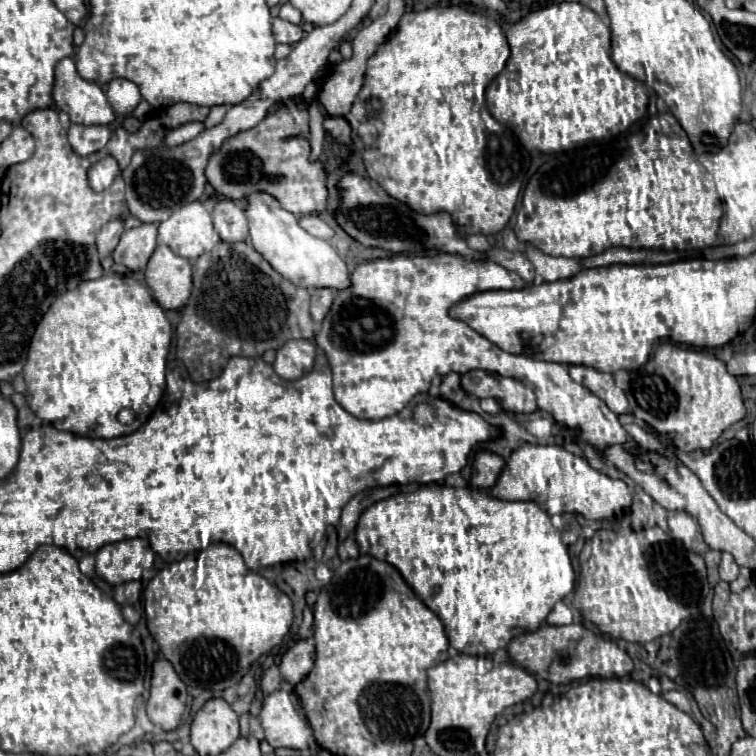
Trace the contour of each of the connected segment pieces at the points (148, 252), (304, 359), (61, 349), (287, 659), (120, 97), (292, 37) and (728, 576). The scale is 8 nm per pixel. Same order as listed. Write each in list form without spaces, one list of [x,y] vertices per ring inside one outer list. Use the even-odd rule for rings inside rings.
[[[140,225],[124,231],[118,247],[114,249],[114,261],[126,265],[132,271],[144,271],[148,259],[156,249],[156,231],[158,225]]]
[[[290,339],[276,351],[274,371],[288,381],[300,379],[314,365],[316,347],[308,339]]]
[[[118,273],[84,281],[76,289],[62,293],[50,305],[32,335],[28,361],[22,371],[26,381],[26,401],[42,421],[60,431],[70,431],[90,439],[130,435],[148,421],[166,391],[166,355],[170,341],[172,325],[146,285]],[[122,409],[132,409],[136,413],[132,425],[118,423],[116,415]]]
[[[304,639],[282,655],[280,675],[290,683],[298,683],[308,675],[312,665],[314,665],[314,641]]]
[[[112,79],[106,93],[112,109],[120,115],[130,115],[140,103],[140,89],[128,79]]]
[[[280,17],[274,19],[272,31],[274,31],[276,43],[286,43],[286,45],[294,45],[294,43],[298,43],[304,37],[304,31],[302,31],[300,25],[288,23],[288,21],[280,19]]]
[[[722,553],[722,561],[720,561],[720,579],[722,581],[734,581],[736,577],[738,577],[738,565],[736,565],[736,561],[732,559],[732,555],[728,555],[728,553]]]

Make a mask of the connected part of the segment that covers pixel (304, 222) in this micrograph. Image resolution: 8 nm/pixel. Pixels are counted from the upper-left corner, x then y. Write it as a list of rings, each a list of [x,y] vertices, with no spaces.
[[[306,215],[300,219],[300,225],[314,237],[320,237],[320,239],[332,239],[334,237],[334,229],[324,223],[318,215]]]

